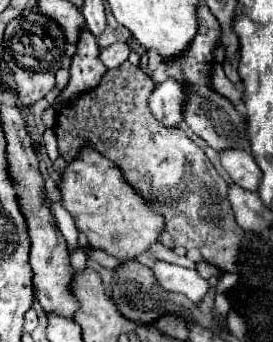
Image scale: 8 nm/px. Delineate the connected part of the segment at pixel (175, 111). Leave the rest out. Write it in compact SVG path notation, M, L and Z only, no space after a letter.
M165 80L157 90L153 90L149 108L165 126L177 126L183 122L183 106L185 106L185 90L179 80Z

